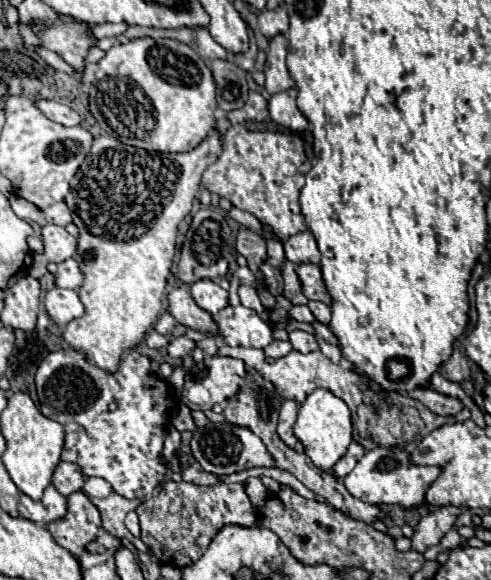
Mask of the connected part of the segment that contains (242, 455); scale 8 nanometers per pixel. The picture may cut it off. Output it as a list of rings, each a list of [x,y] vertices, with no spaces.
[[[228,421],[208,423],[202,429],[194,429],[190,447],[192,447],[192,455],[200,463],[200,467],[218,477],[238,473],[244,469],[252,469],[252,467],[272,467],[274,465],[274,459],[268,453],[268,449],[264,447],[264,443],[260,441],[260,437],[256,437],[252,431],[248,431],[248,427],[232,425]]]

